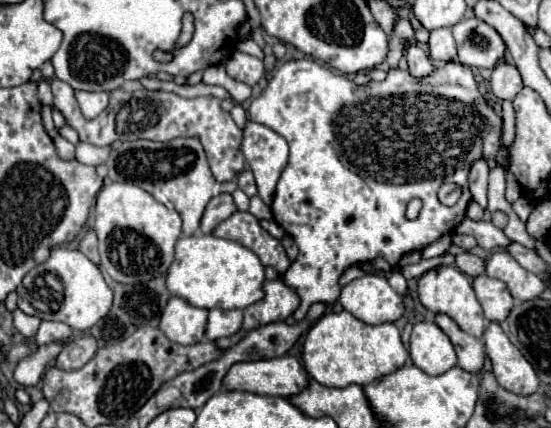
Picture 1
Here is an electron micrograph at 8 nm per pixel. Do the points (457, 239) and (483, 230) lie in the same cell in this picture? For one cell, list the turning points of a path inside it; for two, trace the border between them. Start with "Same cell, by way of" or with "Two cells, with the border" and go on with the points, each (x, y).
Two cells, with the border (455, 232), (460, 232), (461, 234), (466, 235), (472, 235), (472, 237), (476, 239), (477, 245)

